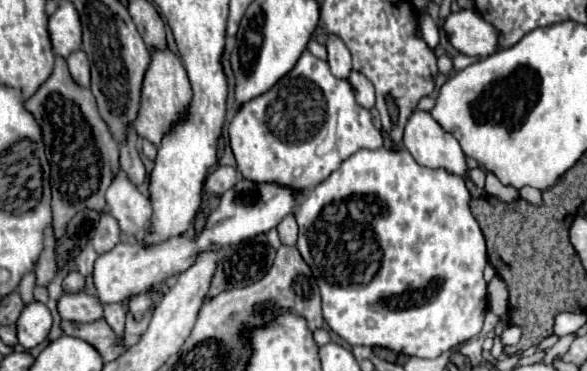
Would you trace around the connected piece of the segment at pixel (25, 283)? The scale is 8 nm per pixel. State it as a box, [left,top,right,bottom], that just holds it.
[17,272,35,304]

